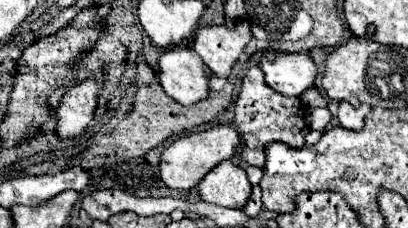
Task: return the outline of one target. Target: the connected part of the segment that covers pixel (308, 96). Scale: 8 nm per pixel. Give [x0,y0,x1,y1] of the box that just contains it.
[300,88,328,108]

